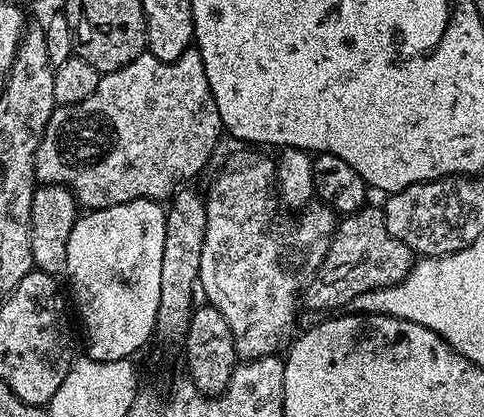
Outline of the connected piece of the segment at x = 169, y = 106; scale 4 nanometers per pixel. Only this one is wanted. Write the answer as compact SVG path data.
M197 48L183 52L176 60L162 62L149 52L143 52L132 64L120 68L111 74L99 77L96 92L88 96L88 100L80 100L80 104L58 106L44 128L44 136L38 145L36 160L34 161L34 177L39 183L47 186L66 186L73 192L74 200L79 207L87 211L112 208L116 204L128 204L132 200L147 198L153 202L169 199L174 191L179 189L189 178L194 178L215 157L219 142L223 141L224 127L220 120L220 108L216 108L216 100L212 96L212 88L208 88L208 76L204 72L204 60Z

